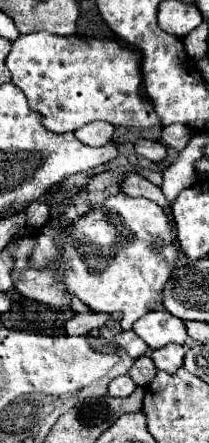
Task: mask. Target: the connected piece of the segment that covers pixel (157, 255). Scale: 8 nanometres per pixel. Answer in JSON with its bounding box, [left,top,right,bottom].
[30,193,178,331]

